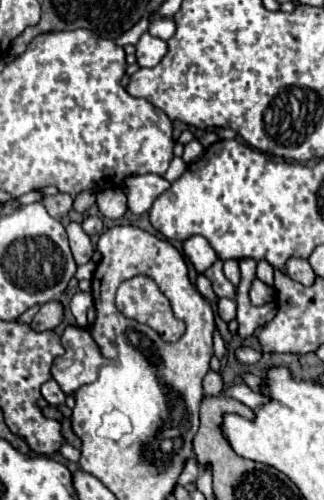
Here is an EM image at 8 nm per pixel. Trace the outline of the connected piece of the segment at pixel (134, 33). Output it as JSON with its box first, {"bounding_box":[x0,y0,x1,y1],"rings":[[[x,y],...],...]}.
{"bounding_box":[116,16,152,46],"rings":[[[144,16],[144,18],[140,18],[140,20],[138,20],[138,22],[128,30],[128,32],[124,32],[124,34],[116,40],[116,44],[118,44],[118,46],[136,44],[136,42],[140,40],[140,36],[150,28],[150,22],[152,22],[152,20],[150,20],[150,18],[146,18],[146,16]]]}

